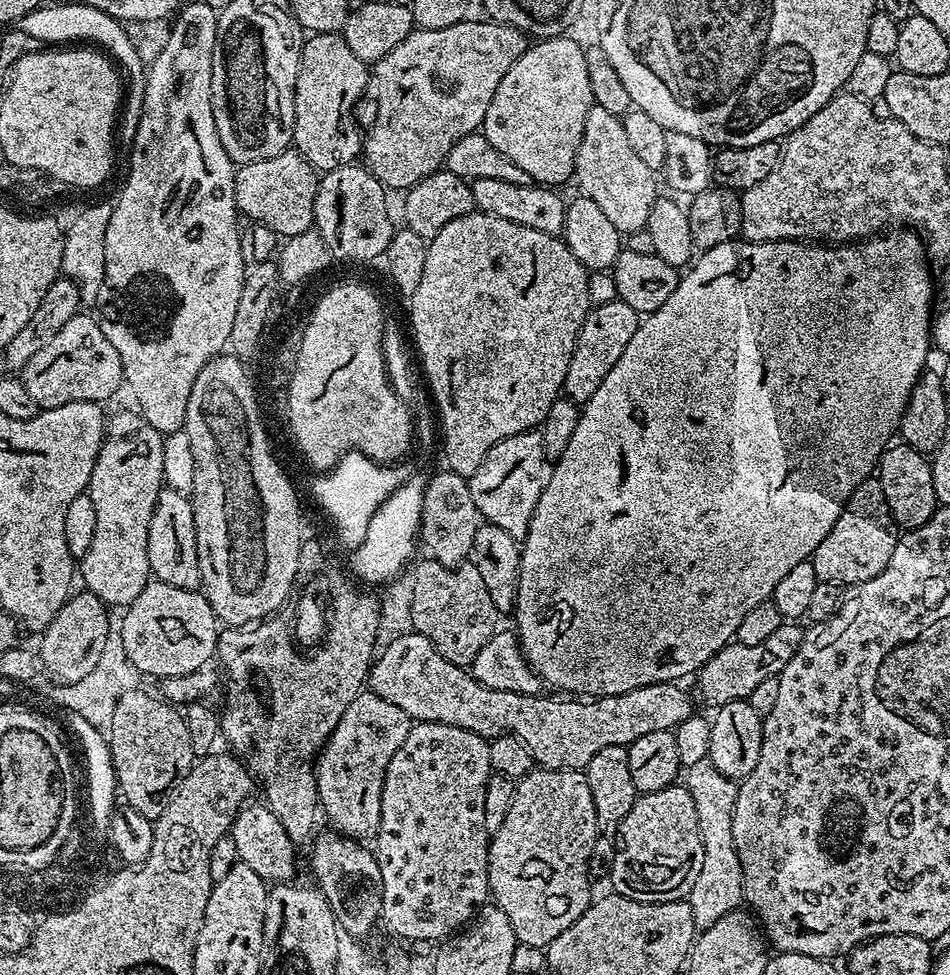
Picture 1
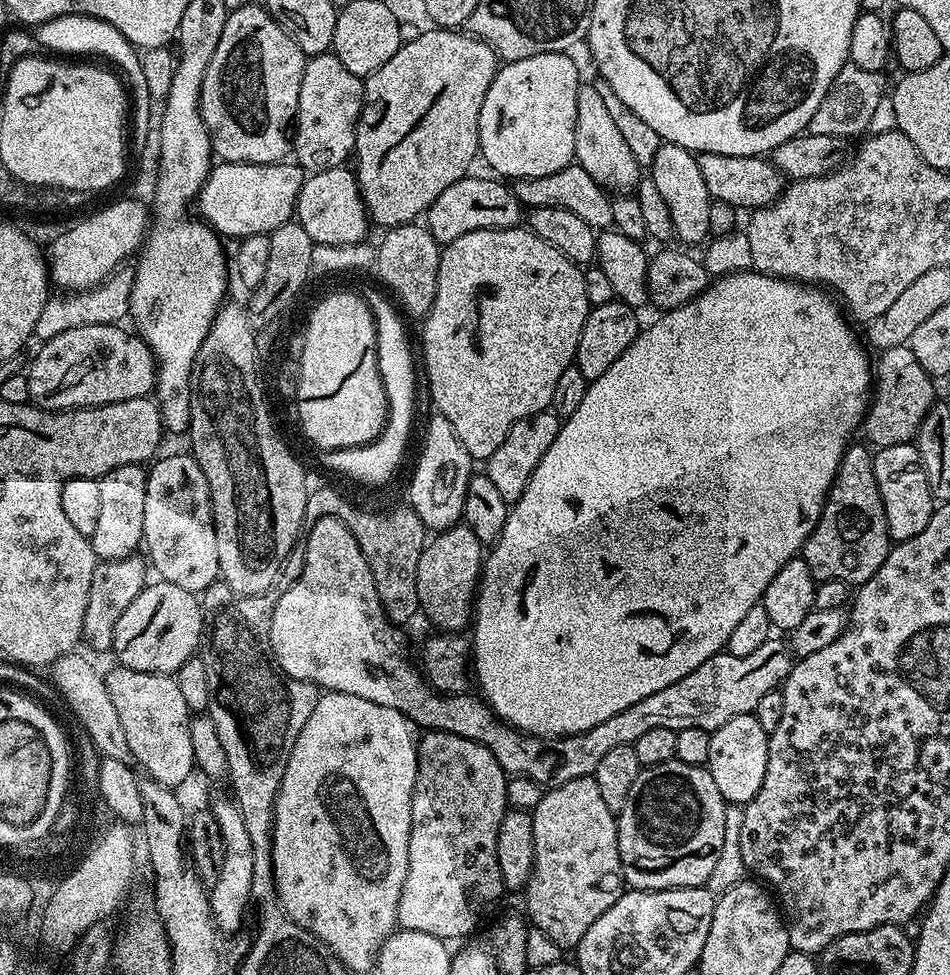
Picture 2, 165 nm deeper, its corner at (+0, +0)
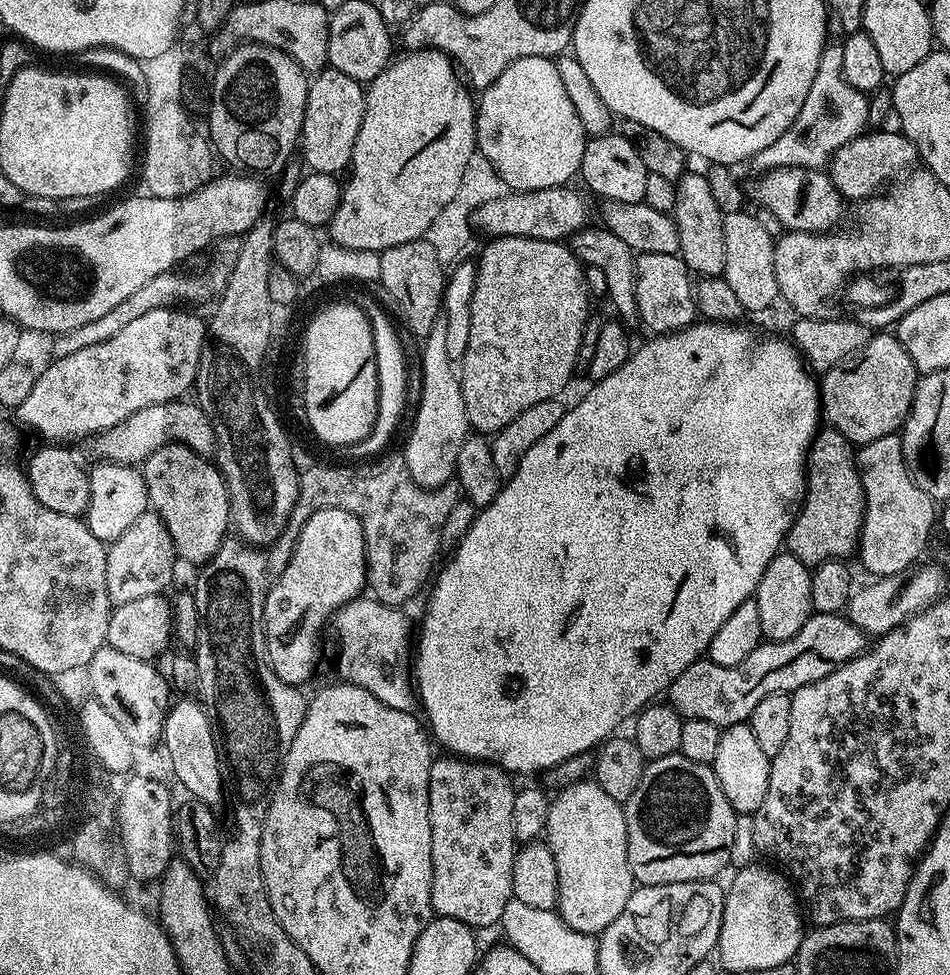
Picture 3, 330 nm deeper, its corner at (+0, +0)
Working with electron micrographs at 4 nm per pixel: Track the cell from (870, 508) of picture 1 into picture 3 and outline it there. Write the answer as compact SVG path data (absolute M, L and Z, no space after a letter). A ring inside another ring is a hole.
M824 426L817 433L806 469L804 506L792 524L792 529L788 531L786 541L787 551L793 552L806 565L815 566L825 564L828 560L844 560L860 547L866 515L866 497L864 483L860 477L860 467L856 465L856 453L857 449L842 435L839 428Z

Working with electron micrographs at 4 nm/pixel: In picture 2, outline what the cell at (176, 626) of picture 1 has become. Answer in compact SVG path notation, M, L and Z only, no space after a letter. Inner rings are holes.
M161 580L145 585L137 598L130 602L130 606L122 612L114 630L114 642L112 643L112 654L121 667L130 670L139 670L142 673L162 673L164 675L175 675L175 673L197 653L197 646L203 639L203 607L199 597L182 586L174 583L166 583Z

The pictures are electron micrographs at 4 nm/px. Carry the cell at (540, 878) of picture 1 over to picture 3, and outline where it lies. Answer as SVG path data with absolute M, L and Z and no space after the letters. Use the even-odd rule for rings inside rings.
M592 778L578 780L557 792L543 835L557 863L558 911L574 930L596 936L622 914L634 890L624 810L621 801L610 798Z

